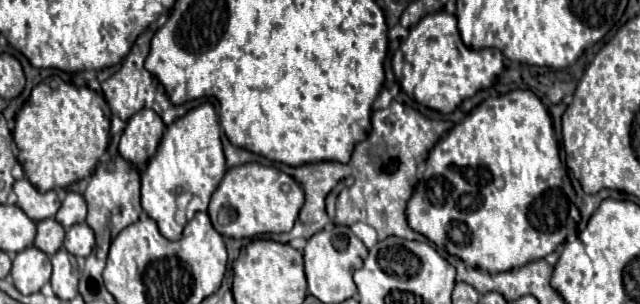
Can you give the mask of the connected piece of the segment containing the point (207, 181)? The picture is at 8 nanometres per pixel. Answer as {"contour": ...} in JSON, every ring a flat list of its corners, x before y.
{"contour":[[204,102,196,108,192,108,186,116,174,120,170,126,166,126,166,132,160,140,160,146,156,154,148,160,144,166,144,172,140,172,140,204,142,210,158,224,160,232,168,240,178,240,184,234,184,226,180,226,174,220,176,214,176,196,180,192,192,192,194,200,190,200,186,216,188,220,208,208,210,196,220,184,222,176,226,174,226,158,222,150,222,132,218,124,218,110,212,102]]}

